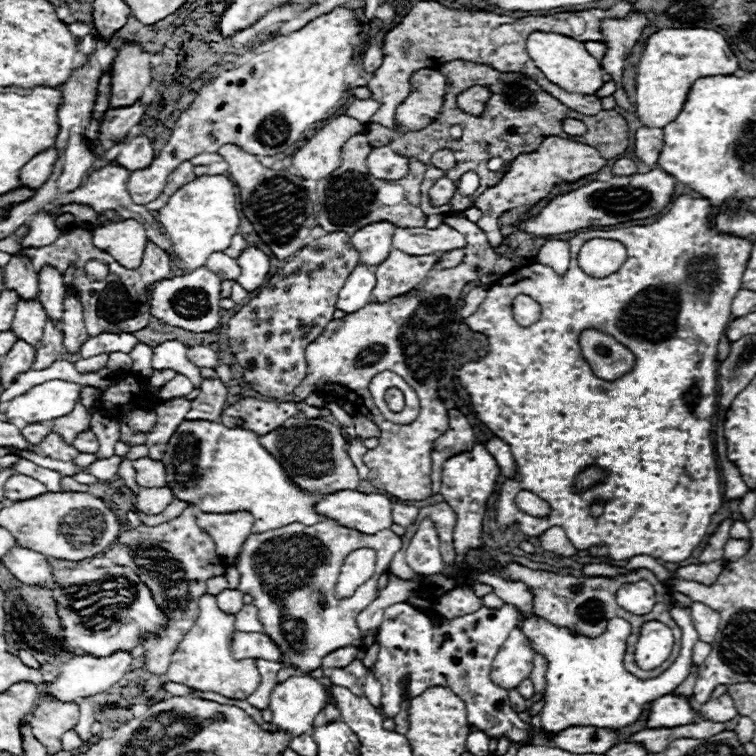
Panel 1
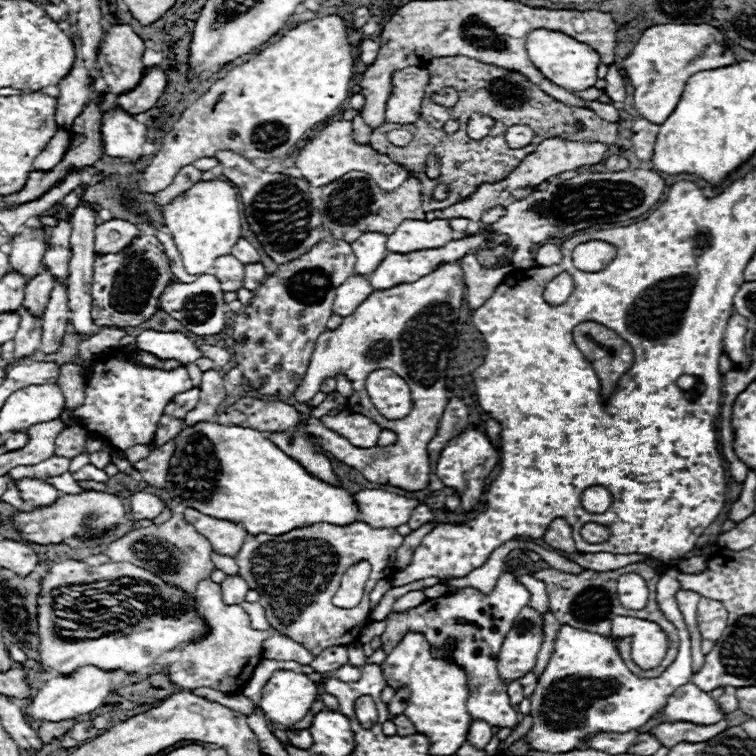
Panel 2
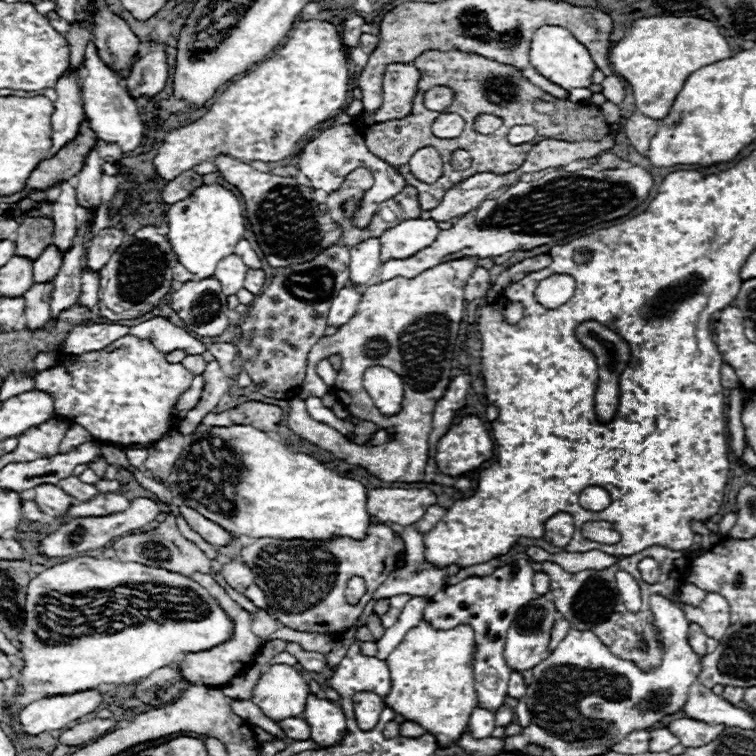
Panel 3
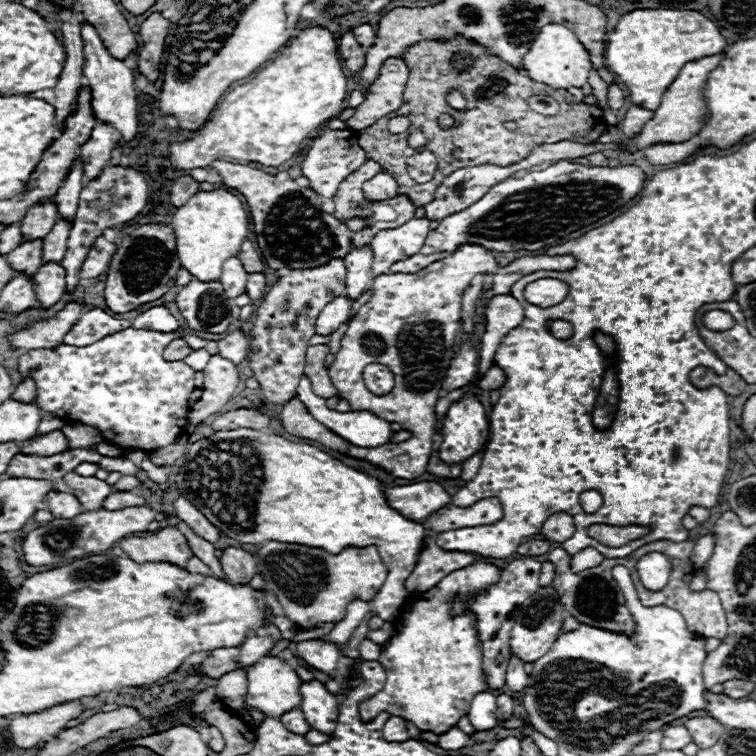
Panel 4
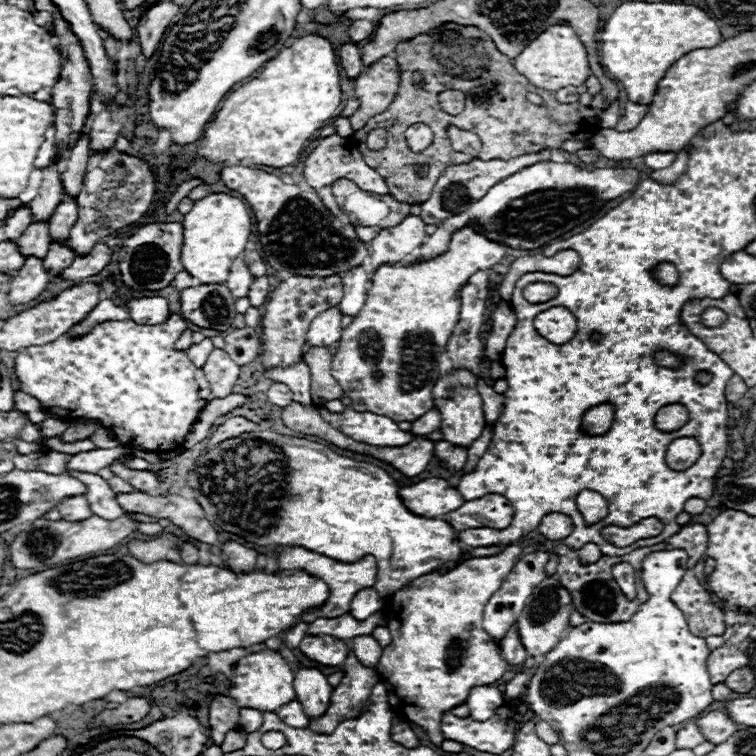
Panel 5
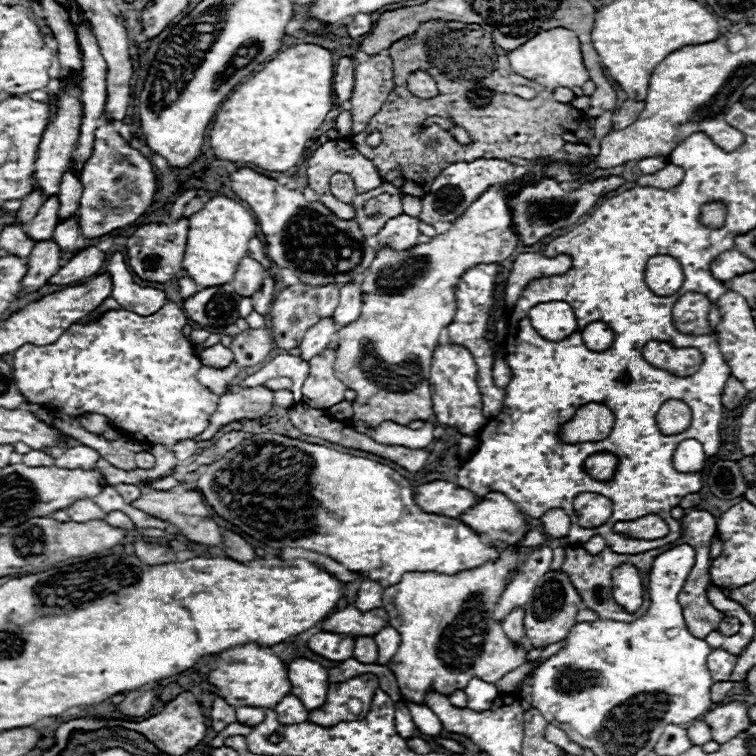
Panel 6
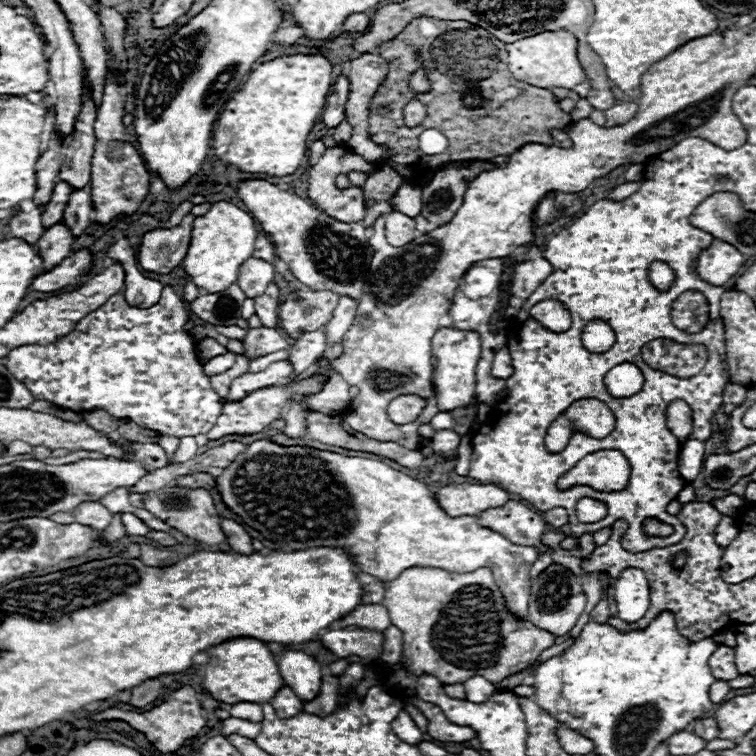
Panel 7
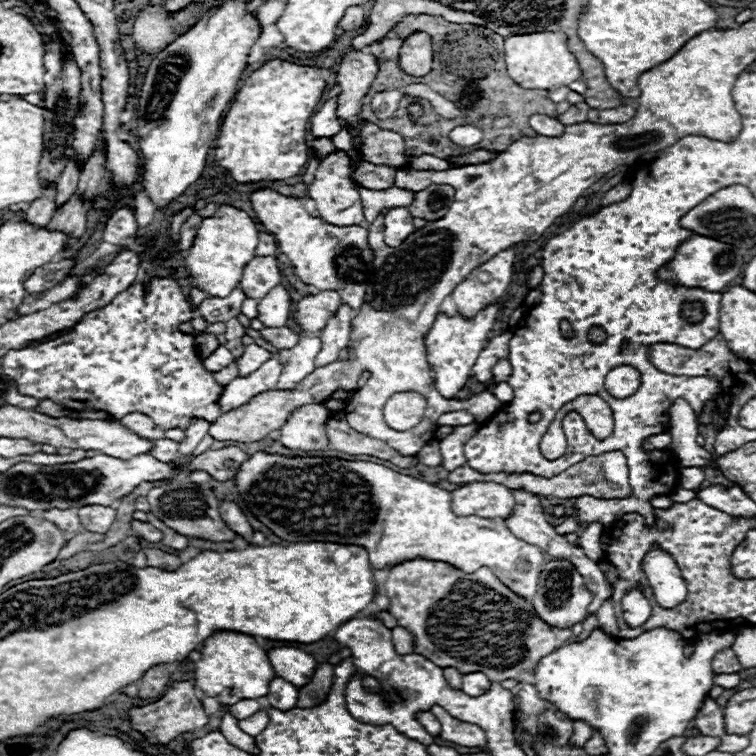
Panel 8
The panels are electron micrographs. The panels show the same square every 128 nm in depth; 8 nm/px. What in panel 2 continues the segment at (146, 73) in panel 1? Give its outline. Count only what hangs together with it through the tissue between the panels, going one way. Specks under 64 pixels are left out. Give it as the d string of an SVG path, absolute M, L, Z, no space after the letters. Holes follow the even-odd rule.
M114 24L108 30L108 34L100 44L100 52L96 54L96 64L100 66L100 72L108 84L108 92L118 96L126 90L132 90L140 82L144 70L142 54L144 54L144 42L128 24Z

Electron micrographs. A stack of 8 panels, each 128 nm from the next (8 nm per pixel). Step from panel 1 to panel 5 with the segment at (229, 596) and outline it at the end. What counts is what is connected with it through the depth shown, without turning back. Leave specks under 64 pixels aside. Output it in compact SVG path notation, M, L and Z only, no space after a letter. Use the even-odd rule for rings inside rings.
M232 540L224 542L220 548L222 548L222 554L220 554L222 562L228 568L232 568L234 572L250 572L254 568L256 556L258 556L256 550L246 548L246 546L242 546L238 542L232 542Z

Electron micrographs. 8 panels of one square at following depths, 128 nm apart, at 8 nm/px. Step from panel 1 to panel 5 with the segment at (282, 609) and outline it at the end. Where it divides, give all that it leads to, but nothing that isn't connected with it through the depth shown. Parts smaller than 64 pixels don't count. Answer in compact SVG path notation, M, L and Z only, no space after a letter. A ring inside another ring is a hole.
M284 548L280 552L280 558L278 558L278 570L296 570L296 568L302 568L310 574L314 574L316 578L322 578L328 586L330 586L330 598L328 602L318 608L318 610L312 610L308 614L304 614L304 622L314 622L316 618L336 618L336 616L342 616L350 610L350 602L354 598L356 592L360 592L362 588L368 588L368 586L374 586L376 582L376 572L378 572L378 566L376 566L376 558L374 556L366 556L362 558L360 562L354 562L354 564L346 564L346 562L338 562L338 560L332 560L328 556L322 556L322 554L316 554L316 552L310 552L306 548Z

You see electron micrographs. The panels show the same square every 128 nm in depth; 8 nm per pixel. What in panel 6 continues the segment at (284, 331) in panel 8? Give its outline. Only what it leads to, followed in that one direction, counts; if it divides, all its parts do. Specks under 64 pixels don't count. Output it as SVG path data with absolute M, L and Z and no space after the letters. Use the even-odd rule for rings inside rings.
M256 328L240 332L232 338L230 350L234 352L234 360L246 368L256 366L266 360L266 356L274 350L274 340L268 328Z

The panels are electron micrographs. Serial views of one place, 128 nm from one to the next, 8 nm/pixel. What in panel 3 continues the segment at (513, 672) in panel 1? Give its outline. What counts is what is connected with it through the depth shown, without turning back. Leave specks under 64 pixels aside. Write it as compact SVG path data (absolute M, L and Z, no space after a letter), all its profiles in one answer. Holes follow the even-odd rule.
M550 592L530 600L524 608L520 608L520 612L518 612L512 628L508 630L508 636L506 636L506 646L504 646L506 664L512 670L528 670L528 668L534 668L536 664L540 664L548 656L550 632L552 632L552 626L558 618L562 618L562 616L556 610Z

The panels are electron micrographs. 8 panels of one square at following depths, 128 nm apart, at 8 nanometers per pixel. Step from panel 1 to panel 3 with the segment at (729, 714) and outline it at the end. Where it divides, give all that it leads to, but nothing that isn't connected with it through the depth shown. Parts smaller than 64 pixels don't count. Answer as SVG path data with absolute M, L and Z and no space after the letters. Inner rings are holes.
M724 686L722 696L724 696L728 702L738 704L738 702L742 702L742 698L744 698L744 688L738 688L738 686Z

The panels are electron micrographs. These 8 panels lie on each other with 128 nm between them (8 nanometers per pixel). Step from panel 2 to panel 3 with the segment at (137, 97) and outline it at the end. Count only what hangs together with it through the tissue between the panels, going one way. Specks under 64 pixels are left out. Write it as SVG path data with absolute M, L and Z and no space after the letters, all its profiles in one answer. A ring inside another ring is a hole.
M148 42L148 54L134 62L132 72L126 78L126 88L132 96L156 96L166 86L166 80L166 44Z

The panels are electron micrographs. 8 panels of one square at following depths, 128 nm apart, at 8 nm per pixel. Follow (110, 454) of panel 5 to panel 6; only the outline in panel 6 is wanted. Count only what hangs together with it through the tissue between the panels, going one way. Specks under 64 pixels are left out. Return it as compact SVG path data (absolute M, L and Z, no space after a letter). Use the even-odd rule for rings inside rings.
M74 446L74 448L68 448L60 458L54 460L56 466L62 466L62 468L94 468L96 466L96 460L100 458L100 454L94 450L94 448L88 448L88 446Z

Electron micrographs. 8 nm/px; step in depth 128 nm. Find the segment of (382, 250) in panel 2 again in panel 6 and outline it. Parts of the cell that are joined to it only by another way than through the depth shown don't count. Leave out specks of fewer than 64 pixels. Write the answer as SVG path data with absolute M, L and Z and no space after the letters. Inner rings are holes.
M356 282L344 284L340 290L340 304L332 318L336 320L338 326L348 326L352 320L356 320L360 316L360 308L362 308L360 286Z

